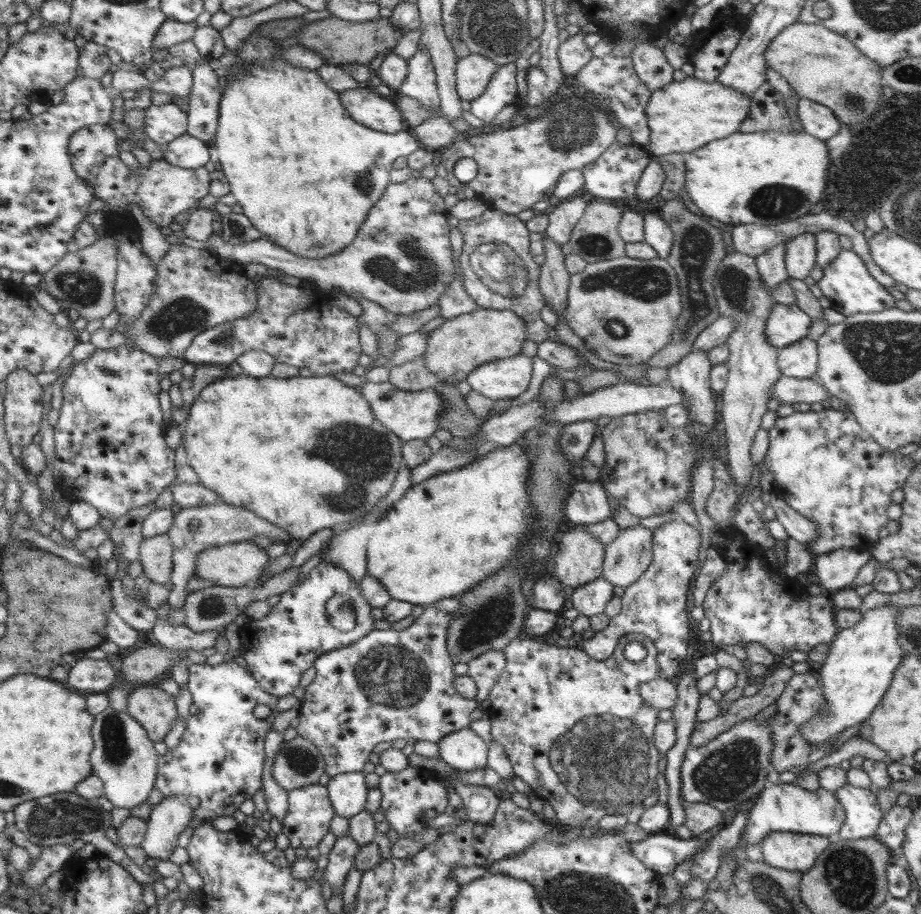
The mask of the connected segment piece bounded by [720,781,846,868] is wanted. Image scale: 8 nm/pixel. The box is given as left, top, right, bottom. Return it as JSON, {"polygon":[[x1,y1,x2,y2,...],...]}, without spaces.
{"polygon":[[795,782,779,784,768,784,764,786,756,804,748,814,748,821,740,833,740,843,734,847,728,847,724,853,720,855,720,862,734,862,734,868,742,864,742,860,746,859,744,850,746,846,754,846,754,844,762,844,764,838,770,832,794,832,800,834,813,834,830,836,830,834,840,832,846,812,842,808,842,804,838,802,835,792,824,790,820,787,814,792,798,786]]}

